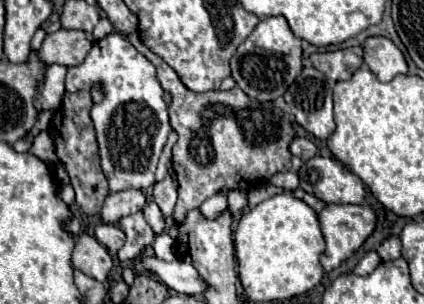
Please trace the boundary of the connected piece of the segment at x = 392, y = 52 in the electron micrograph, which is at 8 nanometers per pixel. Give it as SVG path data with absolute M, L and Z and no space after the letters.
M368 37L364 43L364 63L380 81L392 81L400 73L408 73L402 51L386 37Z

